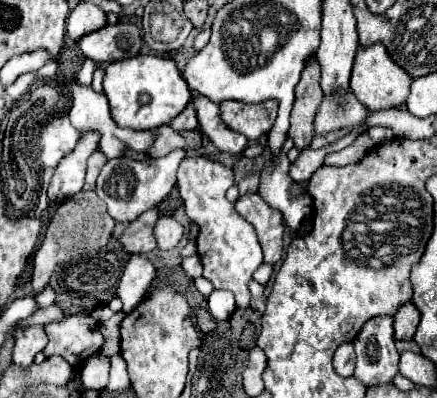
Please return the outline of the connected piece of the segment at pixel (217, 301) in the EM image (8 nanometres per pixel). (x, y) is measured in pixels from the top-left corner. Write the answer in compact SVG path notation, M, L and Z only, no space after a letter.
M214 290L208 296L208 310L216 320L228 320L236 310L236 300L230 290Z

